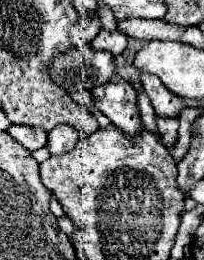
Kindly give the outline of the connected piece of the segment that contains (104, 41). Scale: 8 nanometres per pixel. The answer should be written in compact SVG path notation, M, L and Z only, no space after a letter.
M101 30L97 34L97 38L91 42L91 46L95 50L105 50L105 52L111 52L113 56L121 54L127 46L127 36L123 32L107 32L107 30Z

